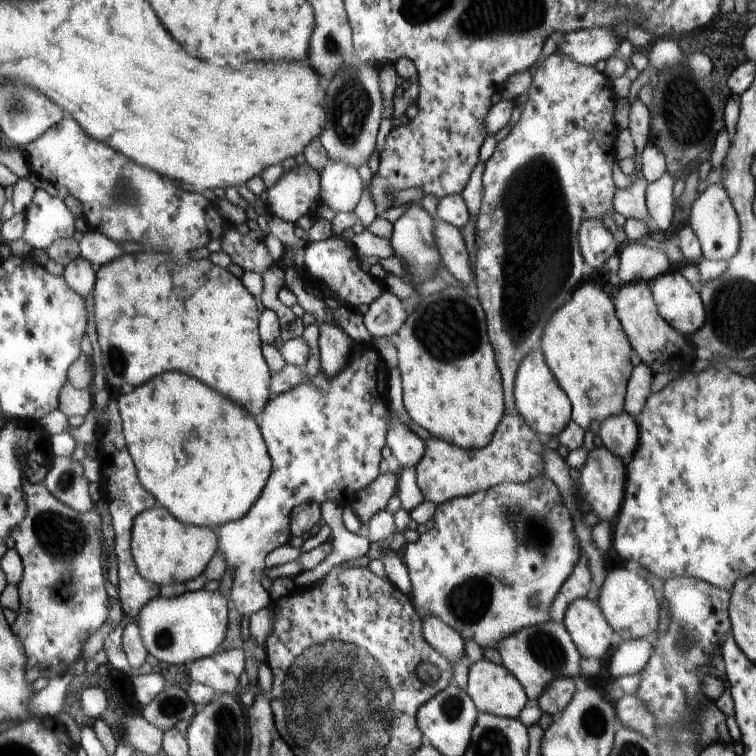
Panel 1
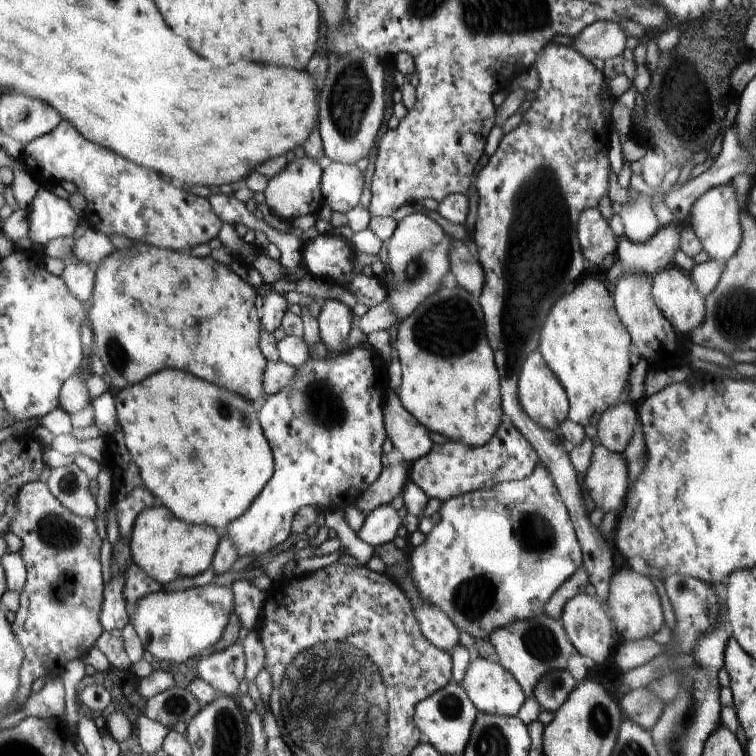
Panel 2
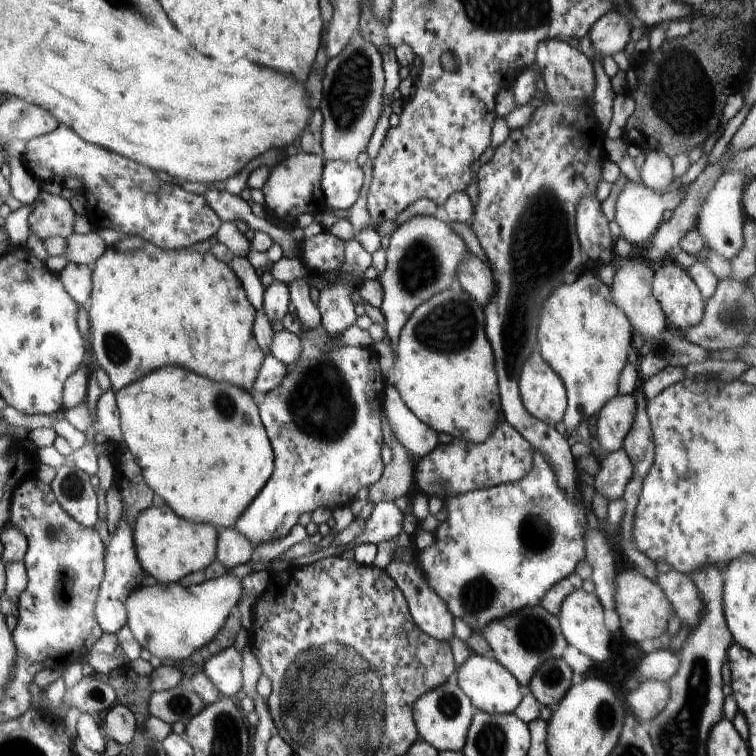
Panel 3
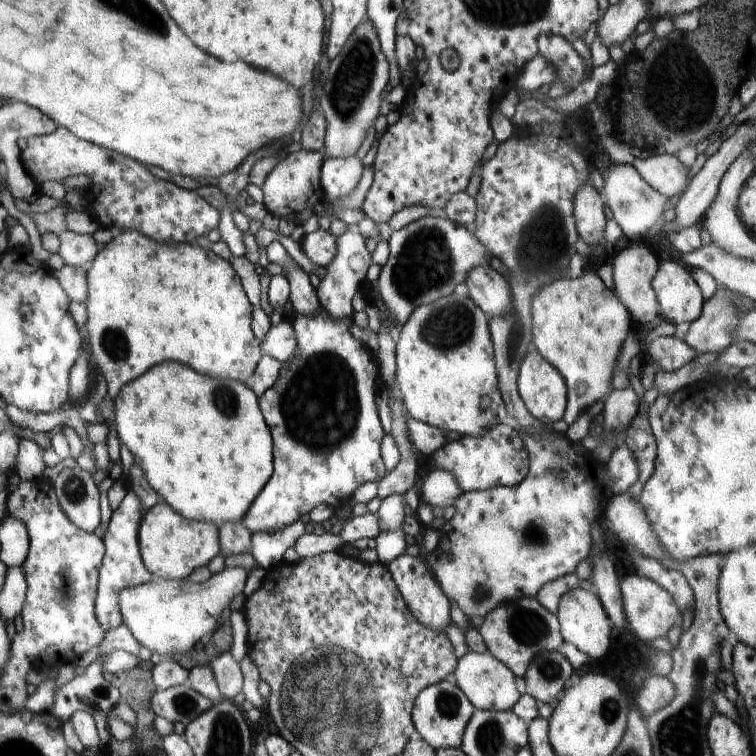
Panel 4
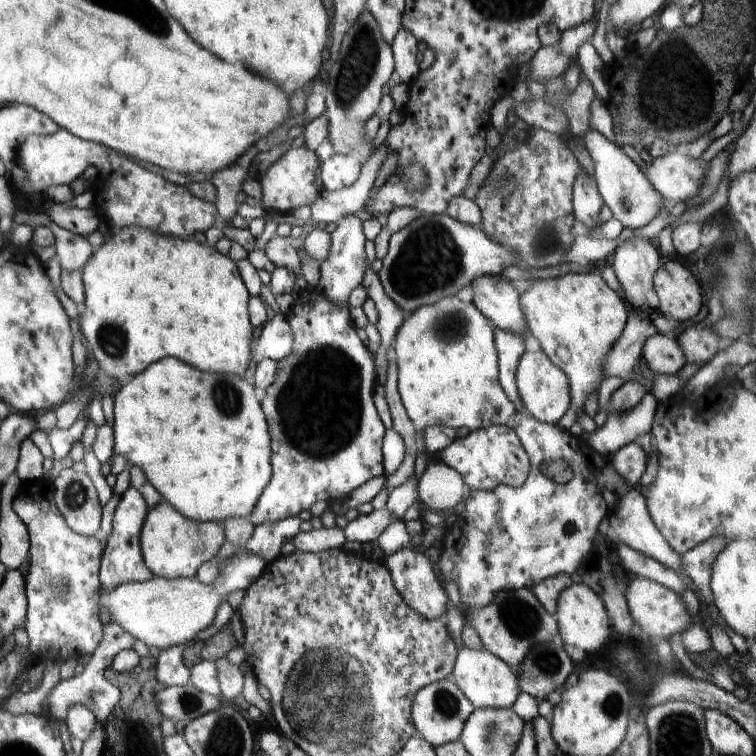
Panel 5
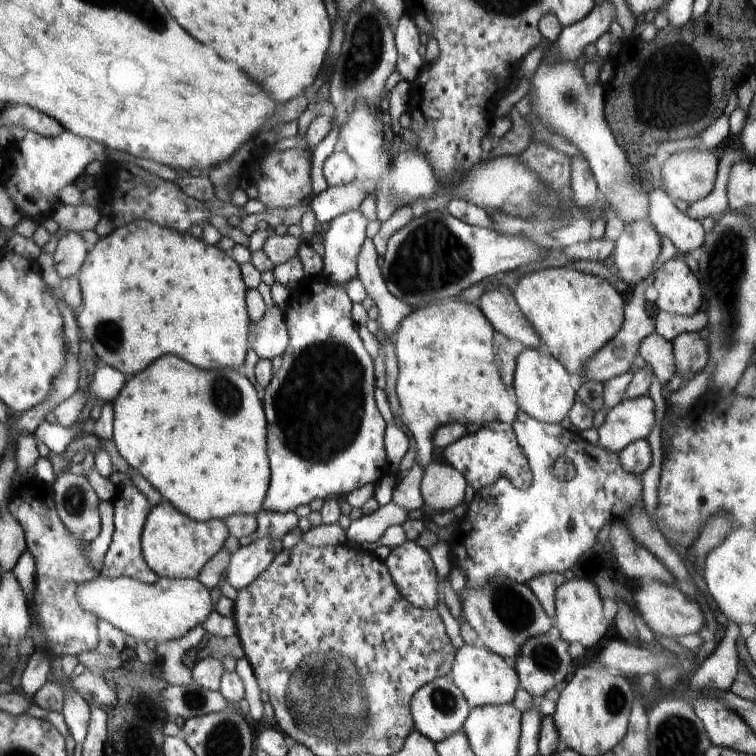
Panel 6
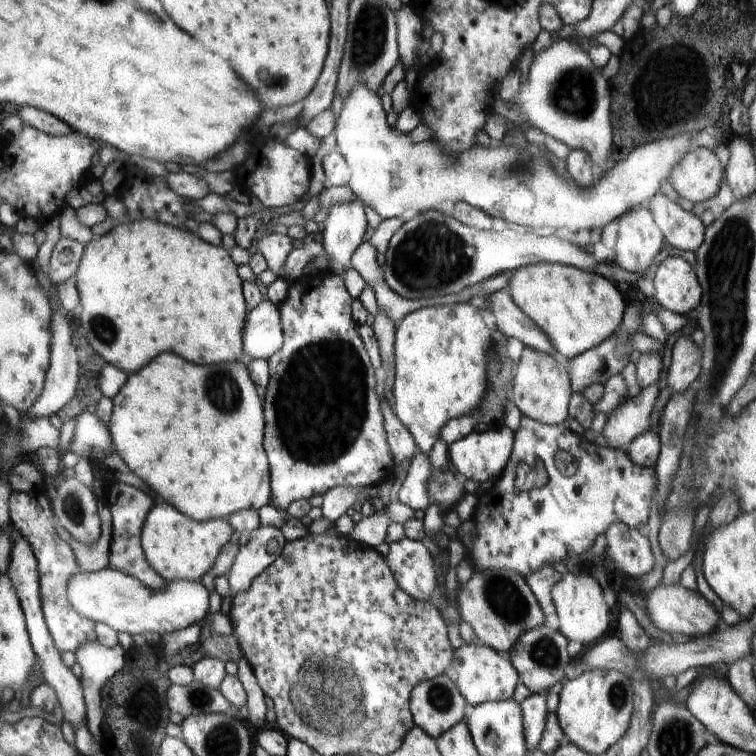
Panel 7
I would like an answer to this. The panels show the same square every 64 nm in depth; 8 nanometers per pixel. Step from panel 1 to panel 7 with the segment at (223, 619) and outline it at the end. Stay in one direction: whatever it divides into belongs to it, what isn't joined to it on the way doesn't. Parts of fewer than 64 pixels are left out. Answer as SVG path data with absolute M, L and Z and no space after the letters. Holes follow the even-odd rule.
M260 525L251 532L233 560L228 576L231 587L228 597L248 590L252 581L280 556L285 543L282 531L271 526ZM110 568L95 572L81 570L69 581L68 598L82 616L132 636L154 632L163 638L173 630L202 623L208 612L208 602L198 602L196 581L175 580L164 583L162 588L151 589L136 577Z

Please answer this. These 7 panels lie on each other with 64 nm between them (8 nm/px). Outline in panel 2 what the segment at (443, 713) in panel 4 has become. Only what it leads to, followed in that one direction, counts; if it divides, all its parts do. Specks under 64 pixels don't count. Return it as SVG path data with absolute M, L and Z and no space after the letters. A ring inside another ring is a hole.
M454 679L434 695L430 695L415 706L414 722L422 734L422 739L430 743L441 754L462 755L470 740L472 722L477 720L479 712L472 708L471 697L462 684Z

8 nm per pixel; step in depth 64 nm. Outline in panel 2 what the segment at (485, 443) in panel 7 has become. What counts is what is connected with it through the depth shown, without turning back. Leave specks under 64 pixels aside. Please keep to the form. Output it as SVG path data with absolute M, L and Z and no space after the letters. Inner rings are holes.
M504 421L491 442L482 447L471 447L459 441L434 443L430 450L410 465L409 478L426 496L441 503L452 497L464 496L472 491L495 487L504 481L519 481L531 475L539 466L536 448L513 424Z

